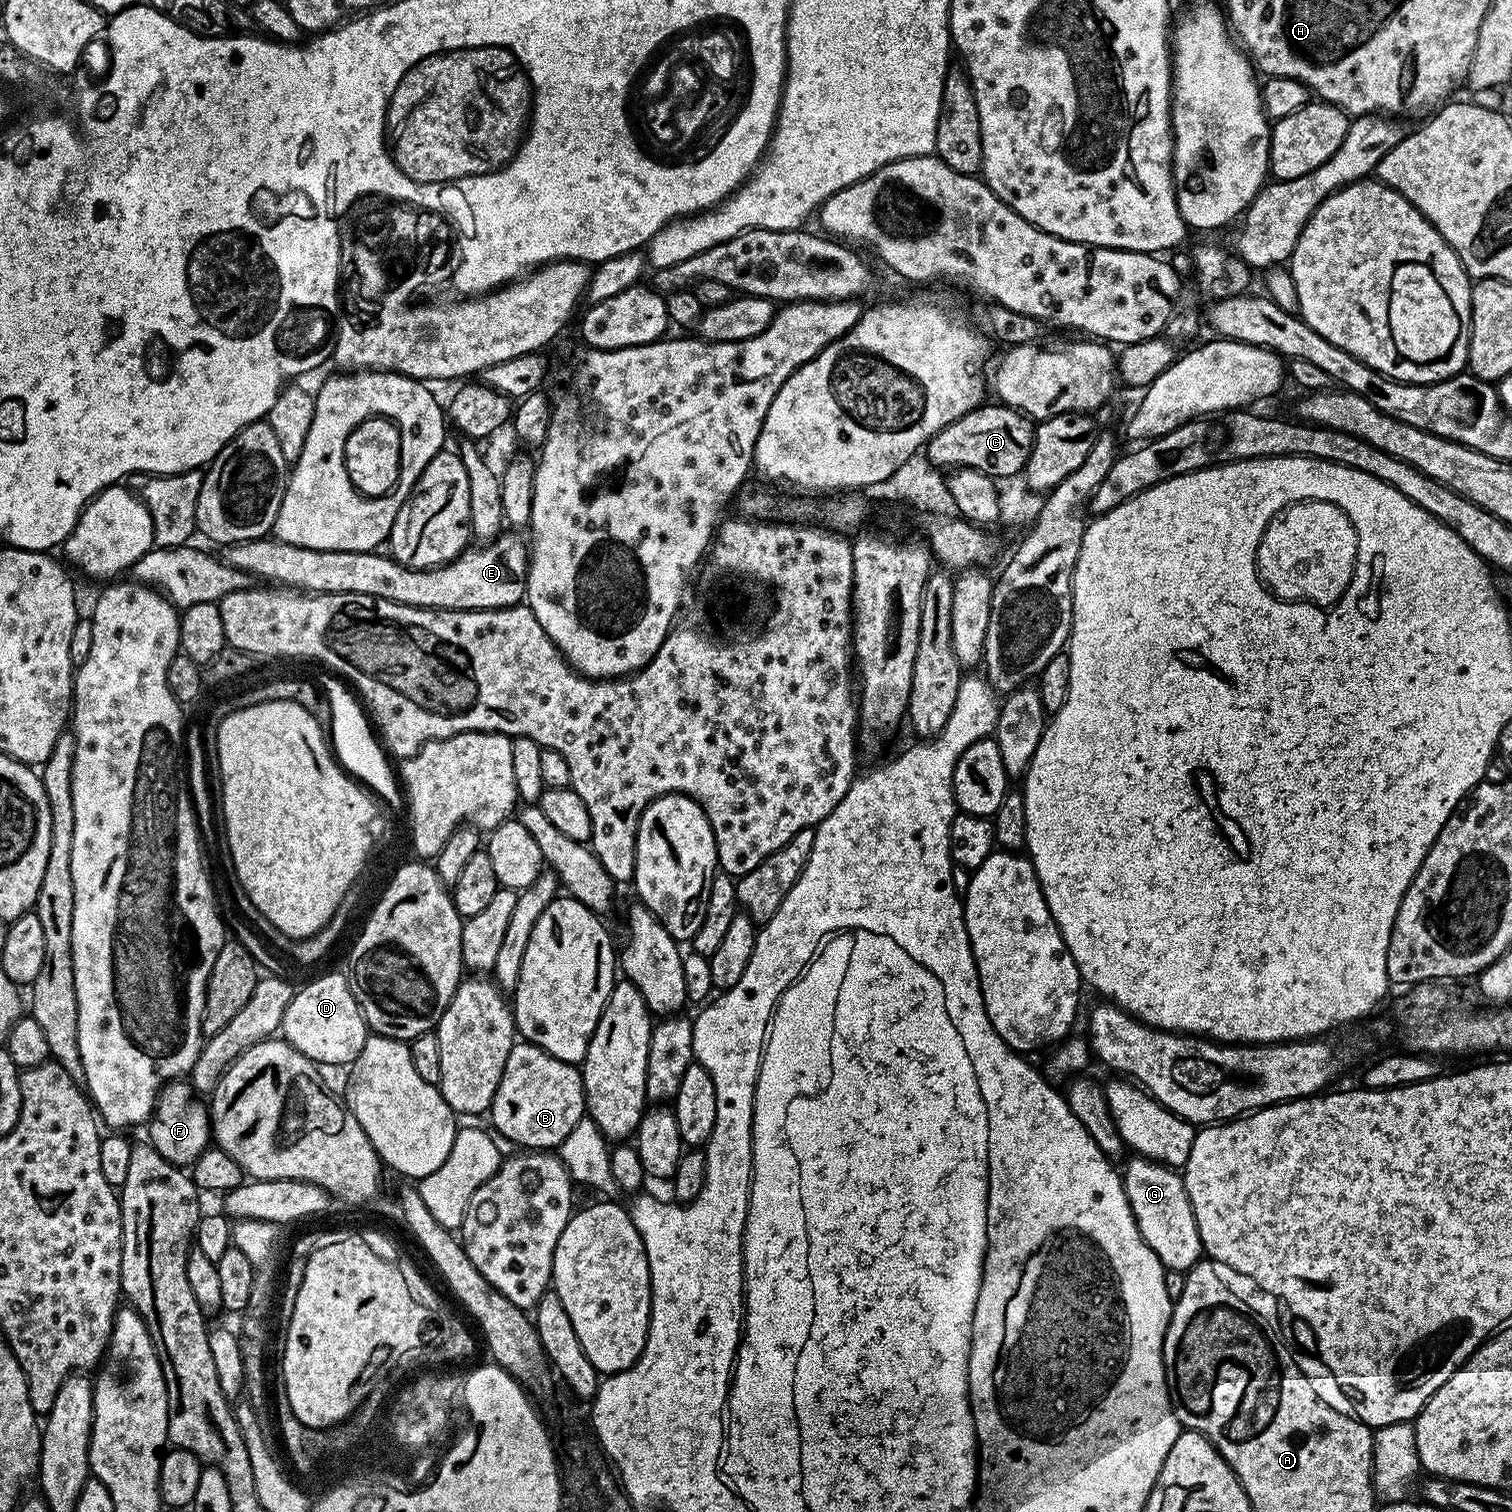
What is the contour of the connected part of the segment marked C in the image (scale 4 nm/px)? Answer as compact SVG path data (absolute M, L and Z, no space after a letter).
M985 402L980 407L962 414L962 418L958 418L958 422L950 422L950 426L946 426L938 434L934 434L934 438L926 445L926 453L929 462L941 470L977 468L978 471L993 478L1000 478L1000 476L1019 477L1030 458L1035 433L1033 421L1029 420L1024 413L1016 411L1015 408L1008 408L999 402Z

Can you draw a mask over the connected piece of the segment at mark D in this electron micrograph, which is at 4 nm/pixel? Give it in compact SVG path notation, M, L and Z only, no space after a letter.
M343 971L328 972L325 976L310 981L305 988L297 987L293 991L290 1006L286 1006L280 1032L283 1039L287 1040L290 1046L294 1046L294 1050L310 1058L317 1066L353 1065L370 1035L364 1013L361 1012Z

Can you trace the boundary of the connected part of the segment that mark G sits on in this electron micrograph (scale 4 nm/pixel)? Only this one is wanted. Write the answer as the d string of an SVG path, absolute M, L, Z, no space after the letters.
M1132 1158L1122 1168L1122 1183L1138 1230L1164 1269L1187 1274L1195 1264L1201 1263L1205 1255L1204 1243L1198 1234L1198 1222L1190 1206L1190 1194L1186 1194L1183 1175L1167 1164Z

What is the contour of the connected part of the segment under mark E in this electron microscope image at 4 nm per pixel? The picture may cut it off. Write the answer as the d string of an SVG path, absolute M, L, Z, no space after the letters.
M501 534L483 546L469 546L448 564L439 568L407 568L391 555L379 556L379 551L347 552L346 550L310 550L302 546L290 546L275 538L247 540L241 544L229 544L223 549L222 558L238 570L247 572L249 577L260 582L273 582L290 590L303 590L308 594L318 592L349 592L370 594L390 602L398 602L415 608L434 608L454 612L474 612L486 608L513 608L525 599L528 591L528 562L530 548L516 536Z

